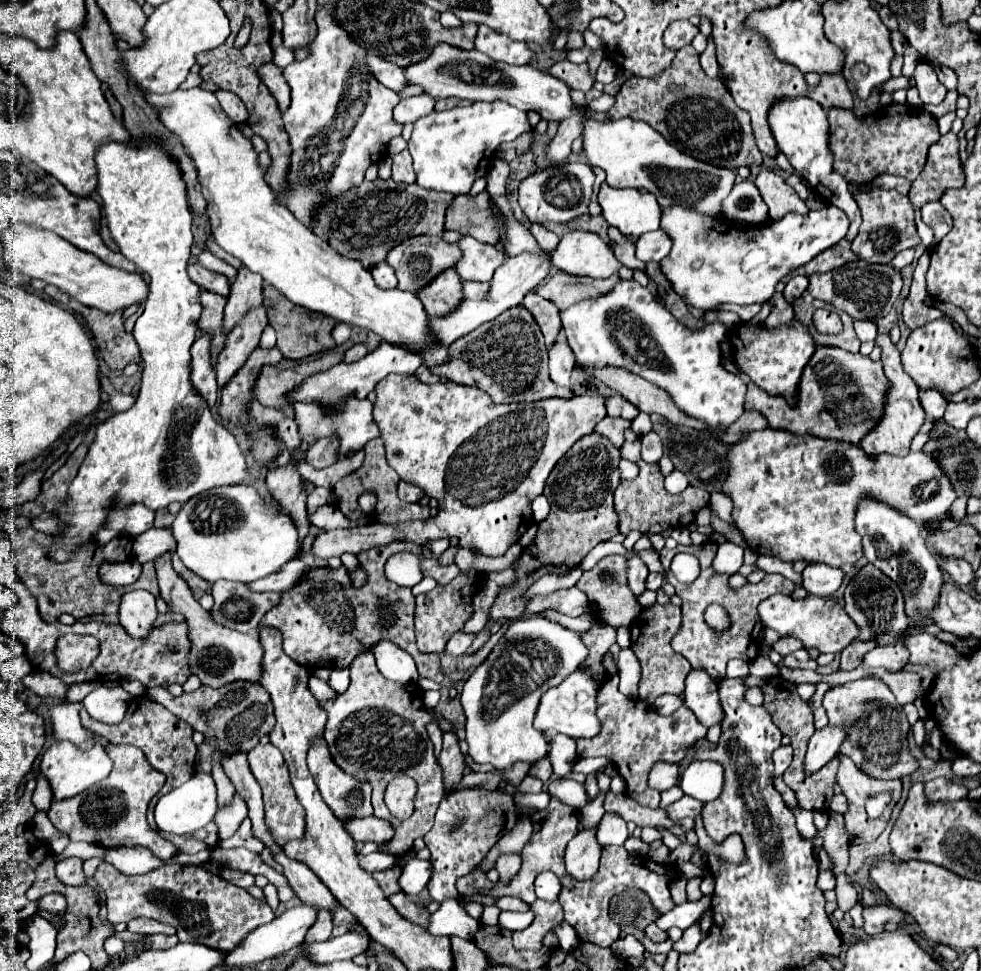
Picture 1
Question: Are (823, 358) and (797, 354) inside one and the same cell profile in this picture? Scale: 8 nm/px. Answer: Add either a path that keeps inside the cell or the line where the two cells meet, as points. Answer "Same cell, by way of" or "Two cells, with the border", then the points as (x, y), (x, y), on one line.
Two cells, with the border (799, 395), (800, 381), (802, 380), (804, 369), (811, 362), (812, 355), (814, 355), (819, 346)

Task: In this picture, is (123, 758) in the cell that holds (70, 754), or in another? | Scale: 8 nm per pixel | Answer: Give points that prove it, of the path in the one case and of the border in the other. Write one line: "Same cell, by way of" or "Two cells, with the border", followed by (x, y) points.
Two cells, with the border (53, 800), (75, 797), (88, 789), (90, 785), (95, 785), (98, 781), (108, 777), (112, 772), (114, 762), (108, 755), (105, 746)

